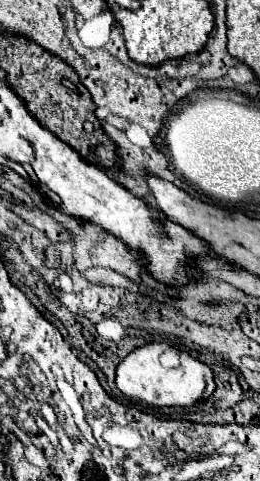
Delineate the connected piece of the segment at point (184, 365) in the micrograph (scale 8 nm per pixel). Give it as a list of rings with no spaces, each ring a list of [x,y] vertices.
[[[145,343],[117,365],[117,387],[123,395],[157,407],[191,407],[215,391],[213,369],[167,343]]]

